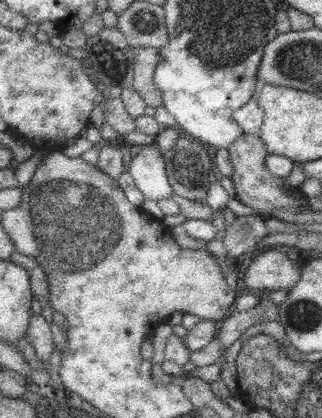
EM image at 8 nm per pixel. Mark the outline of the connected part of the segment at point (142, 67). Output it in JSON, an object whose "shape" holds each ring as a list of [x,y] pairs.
{"shape":[[[156,47],[138,48],[134,65],[132,88],[144,99],[149,107],[159,107],[163,103],[163,95],[155,86],[155,68],[159,64],[159,49]]]}

